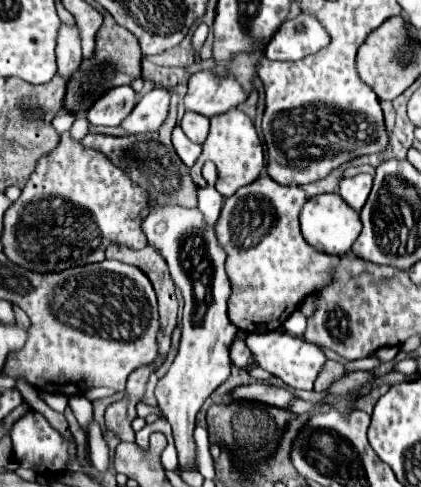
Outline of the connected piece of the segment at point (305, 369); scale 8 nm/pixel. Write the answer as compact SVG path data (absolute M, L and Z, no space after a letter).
M285 332L249 334L245 342L251 348L251 352L255 356L255 362L263 370L267 370L273 376L281 378L287 386L299 388L299 390L313 390L313 382L319 376L323 364L327 362L327 356L319 346L309 344L303 338L297 338L297 336L291 336L291 334L285 334Z

